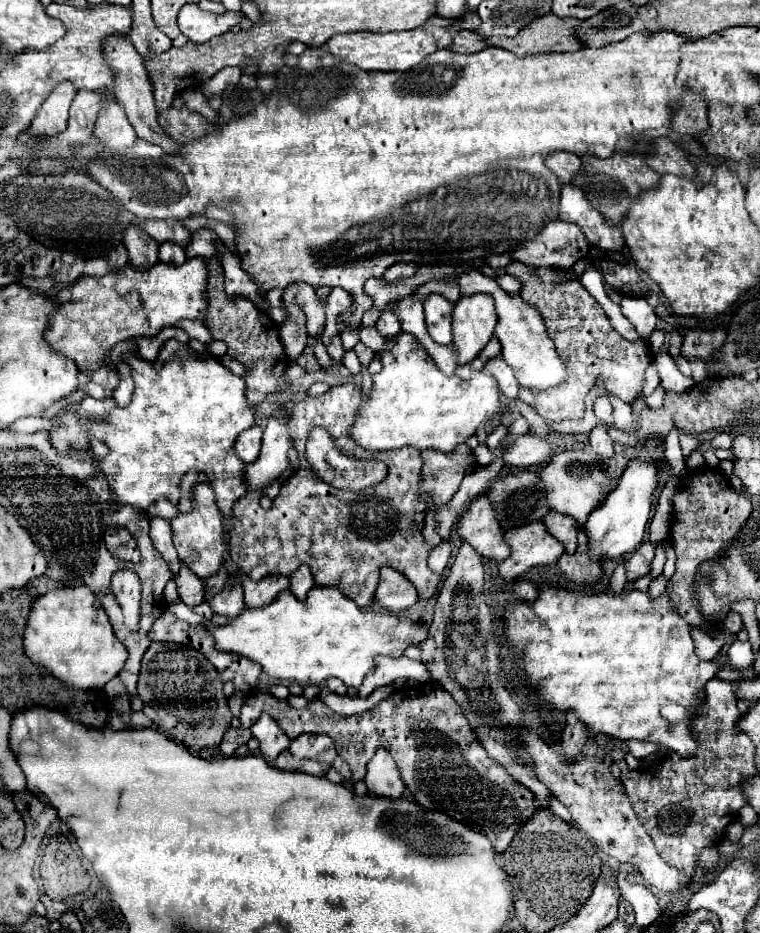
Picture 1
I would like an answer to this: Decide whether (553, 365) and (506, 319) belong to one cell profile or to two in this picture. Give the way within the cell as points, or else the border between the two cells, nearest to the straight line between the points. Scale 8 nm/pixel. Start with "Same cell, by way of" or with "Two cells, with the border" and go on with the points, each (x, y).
Same cell, by way of (523, 337)

